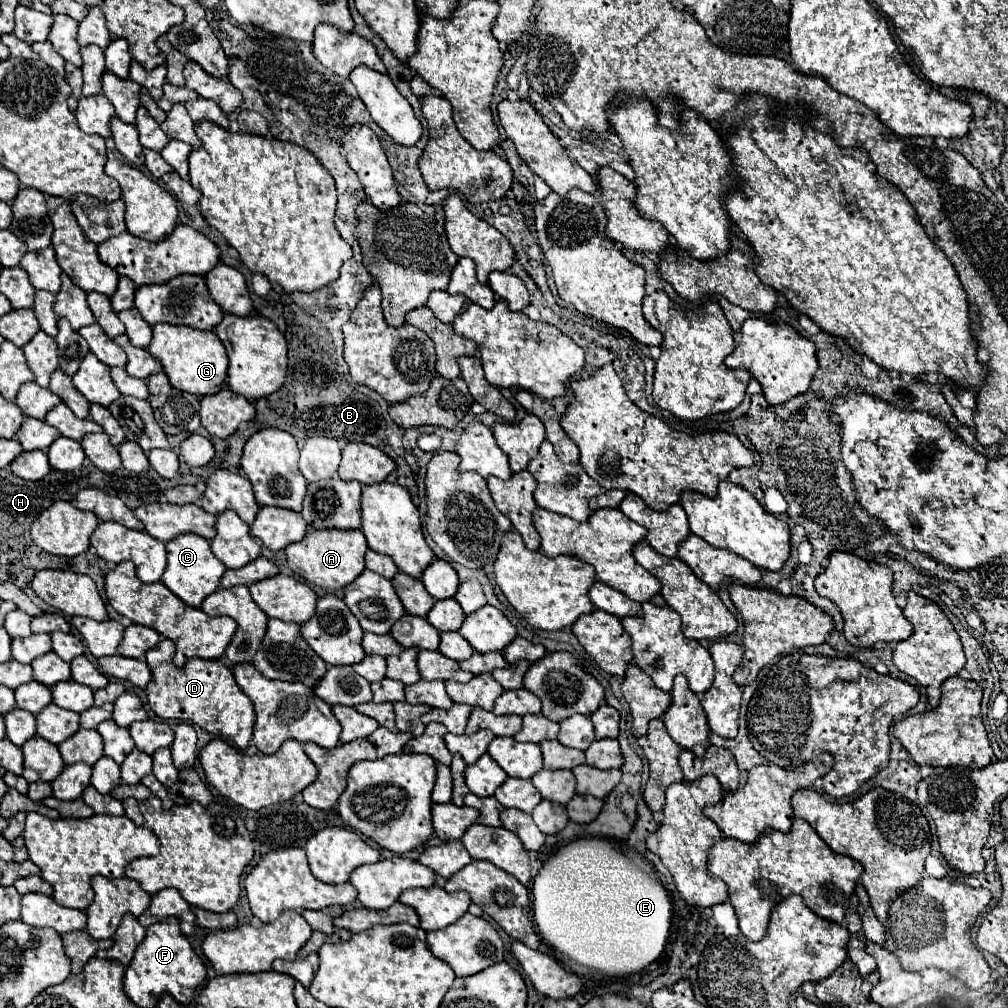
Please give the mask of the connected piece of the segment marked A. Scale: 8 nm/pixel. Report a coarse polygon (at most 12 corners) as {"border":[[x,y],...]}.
{"border":[[309,530],[289,568],[337,590],[365,570],[361,530]]}

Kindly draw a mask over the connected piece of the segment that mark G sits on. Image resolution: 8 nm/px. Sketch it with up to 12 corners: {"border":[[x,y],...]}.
{"border":[[157,324],[147,350],[171,386],[201,398],[227,384],[215,332]]}

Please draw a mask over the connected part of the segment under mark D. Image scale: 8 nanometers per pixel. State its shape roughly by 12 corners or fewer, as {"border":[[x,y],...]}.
{"border":[[145,654],[151,710],[245,750],[255,712],[221,660]]}

